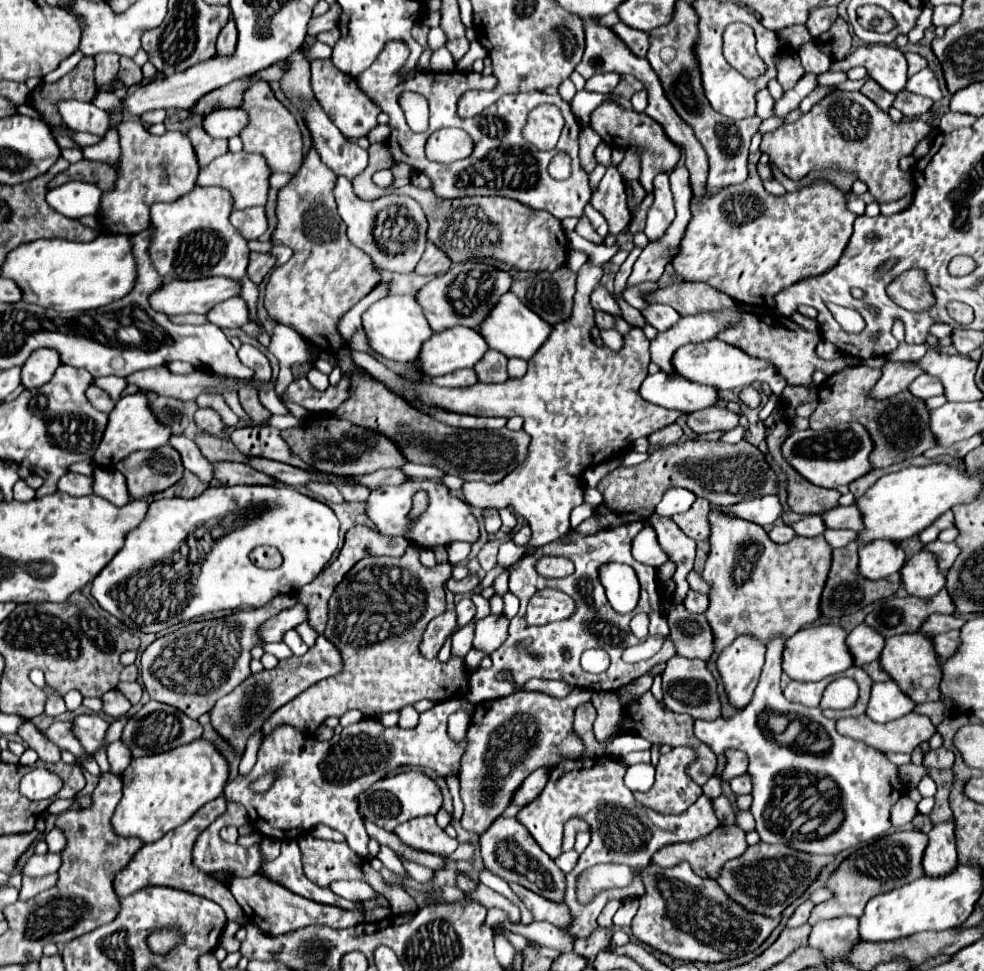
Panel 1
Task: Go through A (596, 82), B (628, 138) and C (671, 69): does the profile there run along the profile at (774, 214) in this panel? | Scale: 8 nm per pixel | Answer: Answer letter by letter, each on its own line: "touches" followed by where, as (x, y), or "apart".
A: touches (605, 72)
B: touches (665, 134)
C: touches (691, 130)

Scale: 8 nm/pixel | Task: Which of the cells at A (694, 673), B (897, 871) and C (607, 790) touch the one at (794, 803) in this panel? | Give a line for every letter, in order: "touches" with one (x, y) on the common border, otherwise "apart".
A: touches (708, 720)
B: touches (873, 839)
C: touches (707, 796)

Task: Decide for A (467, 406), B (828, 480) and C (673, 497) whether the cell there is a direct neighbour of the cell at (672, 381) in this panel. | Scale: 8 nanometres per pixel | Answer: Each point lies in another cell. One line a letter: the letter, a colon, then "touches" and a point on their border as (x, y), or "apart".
A: touches (653, 403)
B: apart
C: apart

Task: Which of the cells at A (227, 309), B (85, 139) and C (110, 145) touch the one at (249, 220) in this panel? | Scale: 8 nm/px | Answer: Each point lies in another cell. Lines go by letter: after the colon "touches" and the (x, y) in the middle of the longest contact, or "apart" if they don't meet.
A: apart
B: apart
C: apart

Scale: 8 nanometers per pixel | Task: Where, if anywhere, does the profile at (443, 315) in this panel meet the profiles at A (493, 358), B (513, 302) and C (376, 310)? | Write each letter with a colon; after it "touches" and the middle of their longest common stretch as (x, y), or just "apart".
A: apart
B: touches (493, 307)
C: touches (424, 314)

